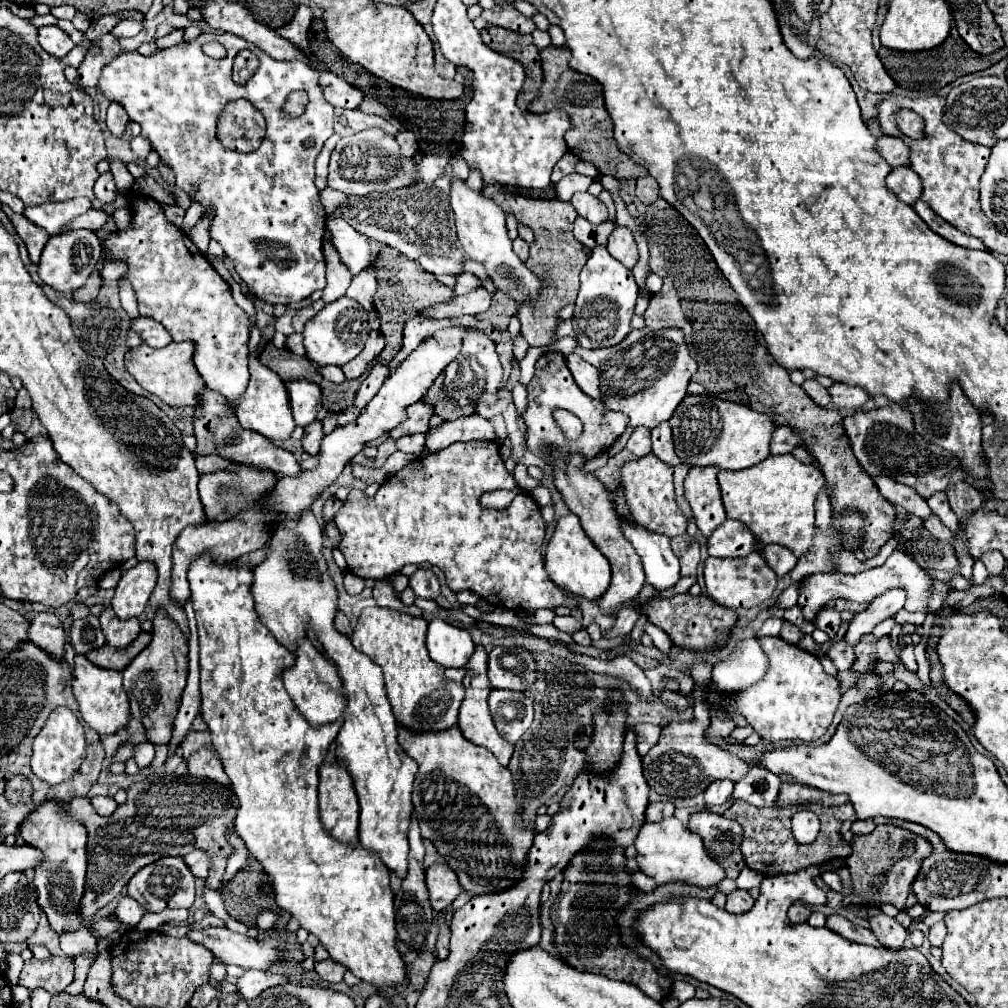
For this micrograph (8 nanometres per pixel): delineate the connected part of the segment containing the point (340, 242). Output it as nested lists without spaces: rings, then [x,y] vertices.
[[[328,218],[328,230],[332,232],[332,244],[338,250],[340,258],[344,260],[344,264],[350,268],[352,274],[358,274],[360,270],[364,270],[374,258],[372,258],[372,250],[370,250],[370,240],[354,230],[344,218]]]

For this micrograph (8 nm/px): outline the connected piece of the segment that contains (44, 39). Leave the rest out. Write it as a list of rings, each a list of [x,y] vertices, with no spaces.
[[[42,26],[42,28],[38,28],[38,42],[48,54],[52,54],[56,58],[66,56],[76,46],[70,40],[70,36],[64,34],[58,26]]]

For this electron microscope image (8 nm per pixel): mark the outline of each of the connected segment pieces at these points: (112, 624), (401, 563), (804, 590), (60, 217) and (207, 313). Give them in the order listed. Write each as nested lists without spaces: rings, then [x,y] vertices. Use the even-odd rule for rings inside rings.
[[[106,608],[100,614],[100,626],[106,636],[106,644],[110,644],[112,648],[126,648],[140,634],[140,620],[138,618],[120,620],[112,608]]]
[[[470,440],[456,442],[444,450],[416,458],[406,464],[402,470],[392,474],[376,492],[376,496],[366,496],[364,490],[352,488],[346,504],[334,516],[334,524],[342,532],[342,548],[348,568],[352,574],[368,580],[382,580],[392,574],[398,574],[406,564],[432,564],[446,574],[446,582],[454,592],[470,590],[478,598],[486,600],[492,608],[506,610],[538,610],[538,608],[558,608],[568,606],[576,608],[576,600],[568,600],[566,594],[554,586],[544,570],[542,544],[546,536],[546,526],[540,514],[540,506],[528,492],[518,492],[512,504],[502,510],[484,510],[478,504],[478,498],[490,490],[516,490],[512,474],[506,470],[500,450],[494,442],[488,440]]]
[[[900,546],[892,552],[892,556],[882,566],[854,574],[854,576],[838,574],[838,572],[806,576],[802,580],[798,606],[804,614],[804,618],[810,622],[830,602],[854,600],[854,602],[860,602],[860,604],[870,604],[878,594],[884,594],[892,588],[902,588],[906,592],[906,610],[916,610],[916,612],[924,612],[924,614],[928,612],[928,604],[930,604],[932,594],[934,594],[934,578],[928,572],[924,572],[918,564],[914,564],[914,560]]]
[[[72,198],[66,202],[46,202],[40,206],[28,206],[24,216],[44,228],[48,234],[58,234],[64,226],[68,226],[76,216],[88,212],[92,202],[88,198]]]
[[[132,194],[130,206],[134,210],[134,220],[132,226],[126,232],[116,232],[112,234],[106,242],[106,254],[104,258],[120,258],[128,262],[128,272],[124,274],[126,280],[132,282],[136,290],[136,300],[138,300],[138,310],[144,316],[152,316],[158,320],[174,338],[174,342],[184,342],[184,340],[194,340],[196,342],[196,352],[194,352],[194,364],[204,378],[206,386],[218,394],[222,394],[228,402],[230,408],[234,408],[236,398],[242,396],[248,384],[248,316],[244,314],[242,308],[232,298],[228,282],[212,268],[212,264],[204,258],[204,254],[196,248],[196,244],[174,224],[170,224],[162,208],[158,206],[156,200],[148,196],[136,196]]]

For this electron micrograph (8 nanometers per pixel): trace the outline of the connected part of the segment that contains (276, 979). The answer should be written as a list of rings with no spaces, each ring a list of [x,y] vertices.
[[[246,970],[244,976],[240,976],[238,980],[234,980],[238,986],[238,992],[246,998],[246,1000],[254,1000],[260,992],[264,992],[266,988],[278,986],[278,984],[286,984],[288,976],[286,974],[268,974],[268,972],[254,972],[254,970]]]

